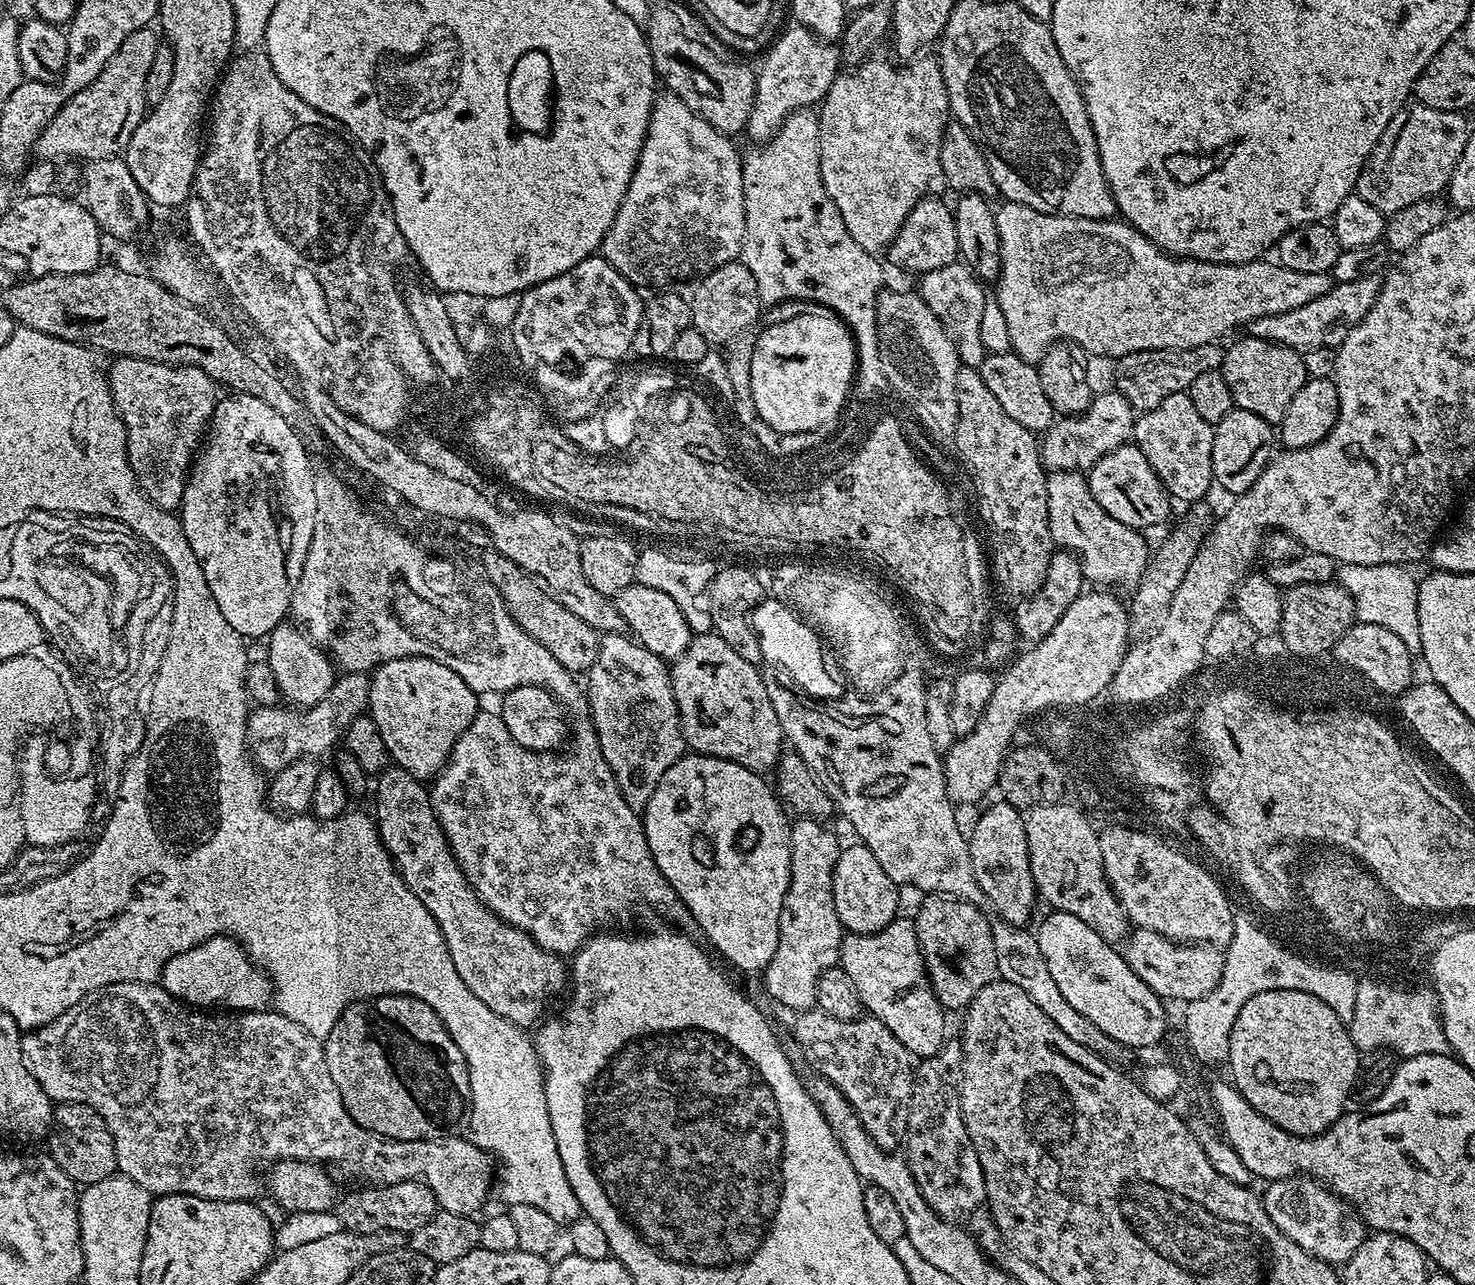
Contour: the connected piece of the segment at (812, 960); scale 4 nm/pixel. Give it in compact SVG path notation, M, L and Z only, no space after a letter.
M796 818L791 821L788 833L790 846L790 878L786 898L782 902L780 929L778 930L778 950L774 958L765 966L762 979L768 992L784 1008L793 1008L793 1013L807 1012L816 1003L816 987L826 970L837 967L840 958L840 942L846 933L840 924L838 910L834 910L834 890L832 871L840 857L842 841L828 829L827 823L811 818Z

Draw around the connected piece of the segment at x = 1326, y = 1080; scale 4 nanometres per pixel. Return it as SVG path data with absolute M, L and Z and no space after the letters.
M1281 986L1254 994L1254 998L1238 1010L1238 1018L1234 1018L1230 1030L1230 1054L1226 1064L1232 1067L1231 1083L1262 1118L1292 1136L1317 1136L1345 1115L1347 1108L1344 1107L1348 1096L1350 1100L1353 1095L1356 1076L1360 1073L1361 1055L1351 1041L1347 1023L1340 1020L1322 998L1302 994L1295 986Z

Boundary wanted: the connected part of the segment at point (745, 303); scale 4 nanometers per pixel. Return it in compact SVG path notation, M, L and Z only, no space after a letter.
M743 262L718 266L713 272L699 277L696 286L696 293L690 296L692 327L698 330L698 334L702 334L702 338L706 338L708 345L724 346L740 332L748 332L756 319L761 319L762 303L758 283L754 280L754 274L746 270Z

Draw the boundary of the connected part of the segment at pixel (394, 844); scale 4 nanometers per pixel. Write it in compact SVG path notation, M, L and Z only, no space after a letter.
M389 766L375 777L374 792L375 788L374 819L380 840L410 894L414 894L414 898L430 910L434 922L438 922L458 978L462 978L494 1014L522 1029L531 1029L545 1015L548 1003L563 988L565 991L570 976L565 957L538 946L530 934L498 918L476 897L476 891L468 885L464 871L450 850L447 836L440 829L429 789L421 780L406 770Z

